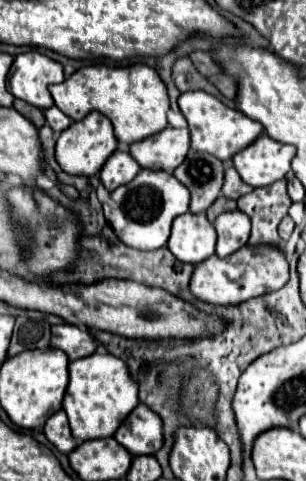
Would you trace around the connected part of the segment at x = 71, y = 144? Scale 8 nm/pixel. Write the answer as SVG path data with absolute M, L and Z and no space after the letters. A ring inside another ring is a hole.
M98 111L88 113L82 121L74 121L68 129L64 129L56 143L56 161L70 175L96 175L104 161L116 151L118 141L114 137L114 129L108 117Z

